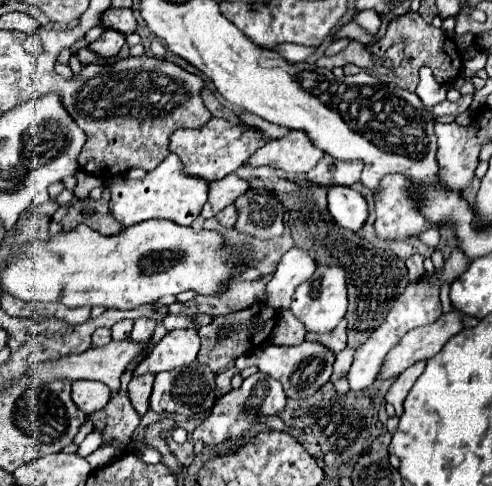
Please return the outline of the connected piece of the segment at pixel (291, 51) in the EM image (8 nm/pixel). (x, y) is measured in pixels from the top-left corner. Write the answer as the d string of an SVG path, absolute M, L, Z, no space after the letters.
M280 44L274 50L288 62L304 62L316 52L314 46L300 46L300 44Z

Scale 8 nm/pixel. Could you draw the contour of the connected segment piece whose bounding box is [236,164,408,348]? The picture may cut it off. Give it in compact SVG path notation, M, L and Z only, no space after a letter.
M244 164L236 170L236 174L248 180L252 188L266 188L280 198L284 208L290 212L290 228L296 246L306 250L316 264L336 264L348 272L348 346L360 348L360 344L364 344L364 340L368 340L368 336L384 322L388 308L392 308L392 300L396 300L396 292L404 292L408 286L406 264L392 252L380 250L372 242L360 238L356 232L338 226L326 210L326 188L274 178L272 166Z

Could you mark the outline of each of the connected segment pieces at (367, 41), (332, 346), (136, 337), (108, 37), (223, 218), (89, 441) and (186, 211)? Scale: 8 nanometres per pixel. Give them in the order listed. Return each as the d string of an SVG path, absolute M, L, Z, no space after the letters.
M382 20L382 26L380 26L380 30L378 30L378 34L376 34L375 37L371 36L357 23L351 21L337 31L337 33L333 36L333 40L337 40L338 38L357 39L365 46L371 46L374 42L377 42L384 36L384 32L386 32L386 24L384 24L384 20Z
M342 320L330 334L306 334L306 340L314 340L324 344L328 350L332 350L334 354L340 354L346 348L346 320Z
M140 318L140 320L134 322L134 330L132 330L132 334L128 336L128 340L140 342L140 344L142 344L142 342L148 342L148 340L152 338L154 330L156 330L156 322L154 322L154 320L150 320L150 318Z
M104 28L104 34L96 42L92 42L88 48L108 58L108 56L116 56L124 44L126 44L126 36L122 32L116 32L114 28Z
M230 204L228 208L220 210L220 212L216 214L216 218L218 218L218 222L220 222L224 228L234 228L234 222L236 222L236 208Z
M92 430L92 432L84 438L84 442L78 446L78 454L88 456L88 454L92 454L96 448L100 448L102 444L104 444L102 432L100 432L100 430Z
M170 154L158 168L148 172L142 180L126 180L118 178L106 184L110 190L110 212L120 220L124 226L132 226L136 222L144 222L150 218L164 218L172 220L180 226L190 226L196 216L200 216L202 206L208 198L208 182L200 180L198 176L186 176L184 164L176 154Z

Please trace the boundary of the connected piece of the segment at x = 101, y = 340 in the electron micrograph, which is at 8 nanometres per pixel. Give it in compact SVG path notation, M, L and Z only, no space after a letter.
M96 328L96 332L92 334L92 346L106 346L110 340L110 328Z

